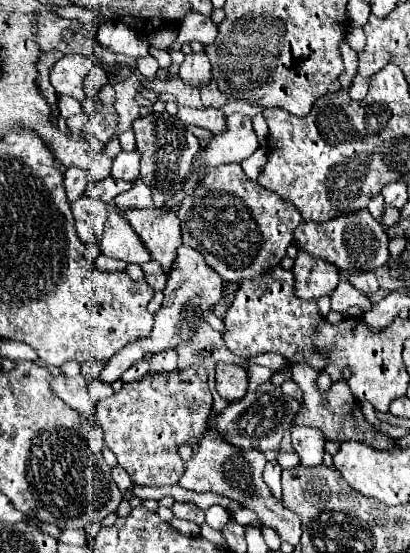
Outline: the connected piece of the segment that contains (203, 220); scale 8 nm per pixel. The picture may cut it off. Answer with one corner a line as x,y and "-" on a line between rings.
219,165
219,167
205,167
203,175
197,181
197,189
185,197
181,209
177,211
181,221
183,243
203,253
205,261
221,275
227,283
241,283
245,279
255,279
263,271
281,263
287,255
287,247
293,245
293,229
303,221
301,211
291,203
279,197
277,193
261,187
257,181
245,177
241,165

